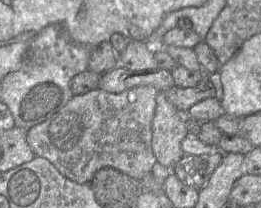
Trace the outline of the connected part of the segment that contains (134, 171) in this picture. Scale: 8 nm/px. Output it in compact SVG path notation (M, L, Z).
M139 86L121 93L95 89L74 95L59 111L26 131L26 140L35 156L47 159L63 176L79 184L90 182L101 168L111 167L143 181L156 163L152 150L152 121L159 91L152 86Z

